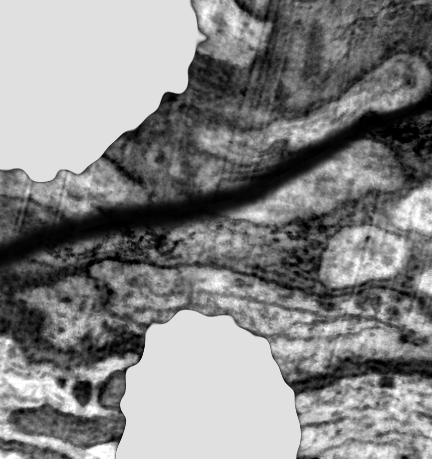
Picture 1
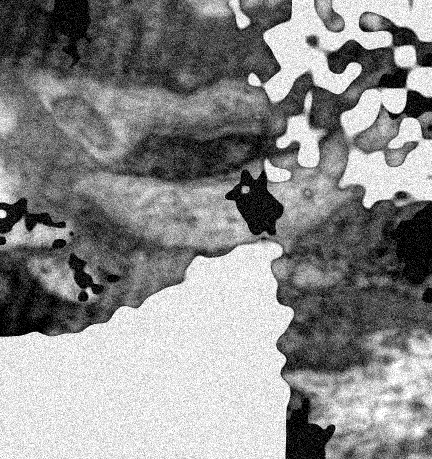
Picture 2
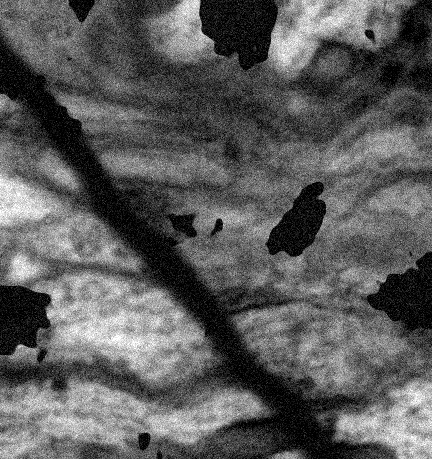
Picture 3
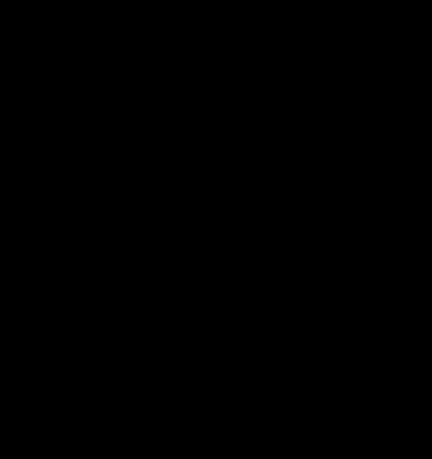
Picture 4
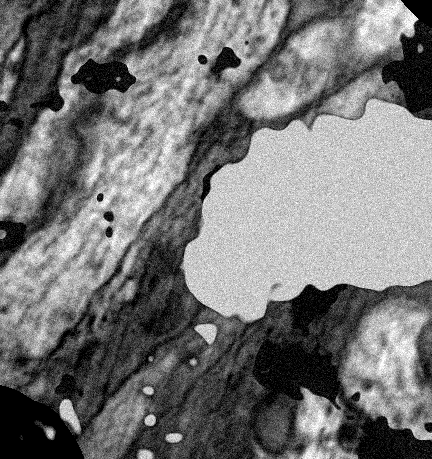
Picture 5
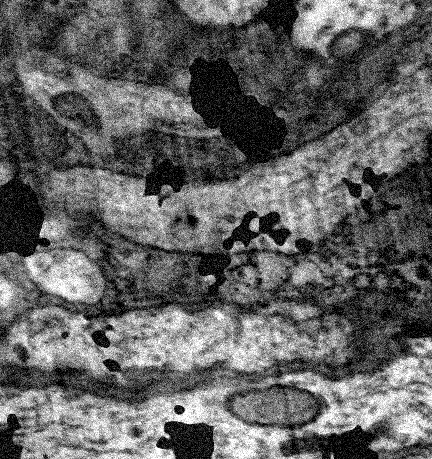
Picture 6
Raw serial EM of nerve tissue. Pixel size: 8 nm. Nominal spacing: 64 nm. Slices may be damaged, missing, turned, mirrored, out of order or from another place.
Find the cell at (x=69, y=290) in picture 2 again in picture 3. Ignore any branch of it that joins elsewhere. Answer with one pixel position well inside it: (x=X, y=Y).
(x=86, y=238)

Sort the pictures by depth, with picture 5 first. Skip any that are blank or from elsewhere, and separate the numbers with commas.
5, 3, 1, 6, 2

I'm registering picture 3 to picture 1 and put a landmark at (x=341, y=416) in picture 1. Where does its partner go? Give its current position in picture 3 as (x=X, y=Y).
(x=101, y=420)

